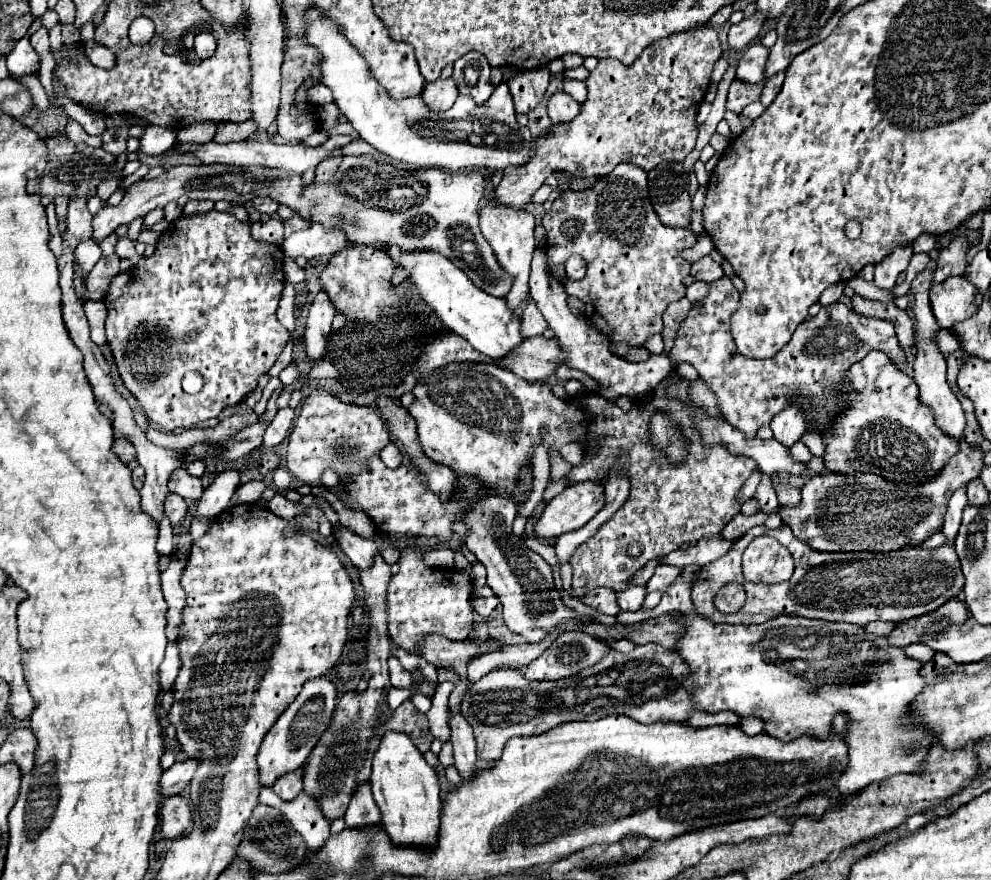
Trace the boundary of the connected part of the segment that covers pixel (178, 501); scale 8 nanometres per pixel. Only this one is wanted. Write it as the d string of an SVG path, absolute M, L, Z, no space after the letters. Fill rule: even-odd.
M169 493L167 499L165 499L165 515L167 515L167 519L175 525L185 517L185 513L187 513L187 505L185 505L183 497L179 497L175 493Z

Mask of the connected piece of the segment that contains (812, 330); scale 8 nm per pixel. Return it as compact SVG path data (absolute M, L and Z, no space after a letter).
M721 277L711 283L709 293L699 303L701 305L693 305L677 331L675 345L669 353L671 363L693 365L705 385L717 395L721 415L747 437L755 437L761 425L769 425L771 417L787 407L785 395L789 391L799 391L807 397L801 407L809 429L813 427L815 431L821 431L831 417L845 407L839 391L843 387L845 371L863 359L867 351L879 349L893 361L905 363L905 353L891 323L857 315L841 301L823 307L815 317L799 323L791 341L771 359L747 359L737 353L729 333L729 319L737 309L739 291L733 287L729 277Z

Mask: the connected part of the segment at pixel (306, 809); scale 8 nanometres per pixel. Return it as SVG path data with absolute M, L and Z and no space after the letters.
M263 787L259 803L279 809L291 821L295 831L305 839L311 851L319 851L319 847L323 847L323 843L329 839L329 823L323 817L317 801L309 795L301 793L293 801L281 801L271 787Z

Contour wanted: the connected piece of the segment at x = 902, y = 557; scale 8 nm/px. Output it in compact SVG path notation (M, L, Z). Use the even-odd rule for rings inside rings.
M765 525L751 527L741 539L733 543L727 555L715 559L709 565L699 569L699 575L691 589L691 601L699 615L711 619L713 623L743 623L743 625L761 625L771 621L777 615L797 615L809 619L825 619L825 621L843 621L867 625L871 621L907 621L919 615L927 615L937 611L947 599L957 597L963 589L963 573L959 565L959 557L955 555L955 547L943 545L937 549L919 549L905 547L901 551L891 553L821 553L811 549L807 543L799 541L787 525L779 529L767 529ZM759 535L775 537L781 545L785 545L795 559L795 573L789 581L783 583L749 583L741 573L741 555L745 547ZM739 581L747 591L747 601L741 611L733 615L719 613L713 607L713 597L719 587Z

